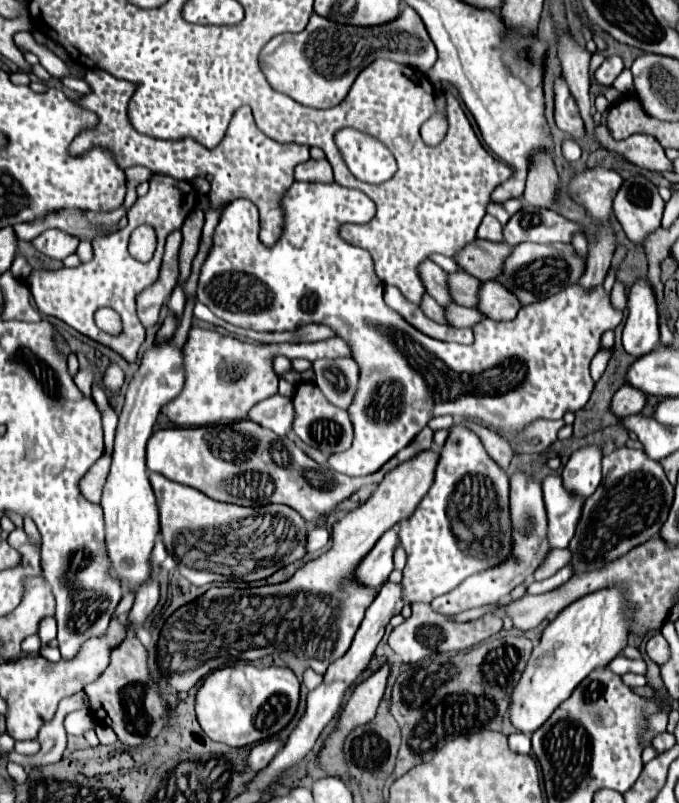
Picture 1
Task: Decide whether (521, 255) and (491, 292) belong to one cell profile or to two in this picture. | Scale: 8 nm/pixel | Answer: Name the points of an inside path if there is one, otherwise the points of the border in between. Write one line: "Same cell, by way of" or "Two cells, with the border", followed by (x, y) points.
Two cells, with the border (493, 280), (494, 282), (503, 284), (510, 292), (512, 292), (512, 294), (519, 300), (521, 307)

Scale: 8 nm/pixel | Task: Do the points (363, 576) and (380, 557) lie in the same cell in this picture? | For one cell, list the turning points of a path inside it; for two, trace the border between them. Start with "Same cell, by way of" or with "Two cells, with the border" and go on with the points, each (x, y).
Same cell, by way of (376, 570)

